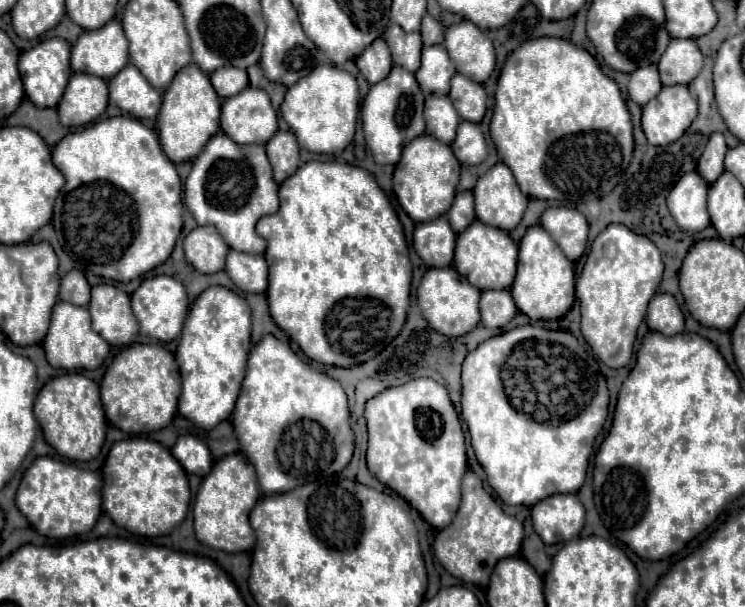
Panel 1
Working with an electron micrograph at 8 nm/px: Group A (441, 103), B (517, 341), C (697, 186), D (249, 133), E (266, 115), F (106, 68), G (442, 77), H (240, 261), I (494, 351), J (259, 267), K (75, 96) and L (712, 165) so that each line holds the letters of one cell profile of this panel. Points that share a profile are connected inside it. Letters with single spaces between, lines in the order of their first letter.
A
B I
C
D E
F
G
H J
K
L

